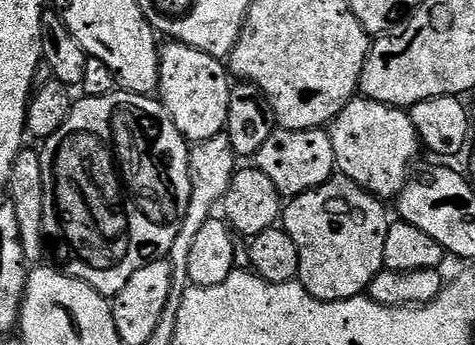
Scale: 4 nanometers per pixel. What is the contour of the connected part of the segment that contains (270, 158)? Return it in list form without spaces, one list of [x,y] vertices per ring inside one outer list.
[[[275,129],[271,137],[267,137],[263,149],[255,157],[255,166],[274,183],[275,189],[286,200],[294,199],[296,195],[307,193],[328,179],[333,178],[337,171],[335,149],[331,149],[331,137],[328,130],[316,131],[286,131]]]

